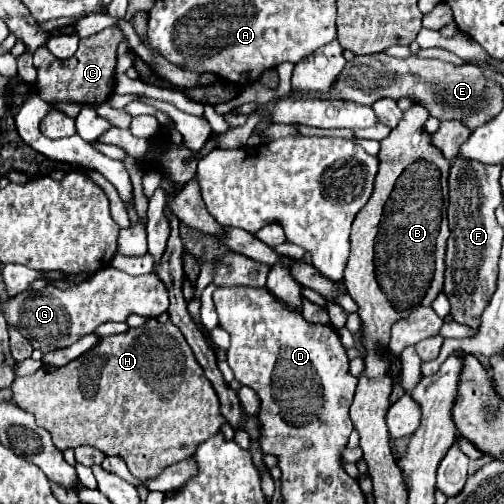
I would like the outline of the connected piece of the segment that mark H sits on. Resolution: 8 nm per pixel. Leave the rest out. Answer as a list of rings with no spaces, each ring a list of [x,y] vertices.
[[[149,319],[145,327],[129,329],[123,335],[103,337],[95,349],[65,367],[41,367],[33,375],[15,377],[11,391],[13,401],[33,413],[37,425],[51,433],[57,449],[65,451],[67,447],[91,445],[109,457],[121,457],[129,471],[141,481],[157,477],[165,467],[189,459],[197,445],[219,433],[225,423],[219,411],[219,397],[193,357],[183,333],[179,327],[171,323],[161,325],[157,319]]]

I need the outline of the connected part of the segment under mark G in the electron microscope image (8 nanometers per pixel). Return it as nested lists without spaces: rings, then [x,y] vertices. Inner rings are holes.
[[[105,267],[89,281],[69,289],[59,289],[55,283],[49,283],[41,291],[23,291],[15,297],[9,297],[1,305],[1,313],[5,315],[9,327],[19,329],[19,333],[31,341],[33,349],[49,353],[71,347],[83,335],[93,333],[101,323],[127,321],[129,315],[159,317],[167,311],[167,307],[167,287],[155,273],[133,277],[115,267]]]

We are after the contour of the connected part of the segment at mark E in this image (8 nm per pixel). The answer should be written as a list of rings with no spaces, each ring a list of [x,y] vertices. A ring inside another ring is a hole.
[[[373,53],[355,57],[345,65],[335,83],[329,99],[345,99],[361,105],[373,105],[379,99],[411,99],[413,103],[423,105],[429,111],[429,117],[439,121],[459,121],[467,125],[471,131],[477,125],[485,125],[491,117],[499,115],[503,109],[503,89],[483,77],[483,71],[477,65],[453,65],[441,59],[423,59],[423,57],[407,57],[397,59],[385,53]]]

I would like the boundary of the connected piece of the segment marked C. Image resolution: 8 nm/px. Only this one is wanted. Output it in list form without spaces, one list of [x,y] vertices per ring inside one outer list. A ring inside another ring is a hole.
[[[107,27],[87,39],[79,41],[79,49],[71,59],[55,59],[47,49],[37,49],[33,55],[37,69],[37,93],[47,103],[75,101],[79,105],[101,105],[113,95],[115,81],[115,59],[117,45],[121,43],[123,33],[119,27]]]

